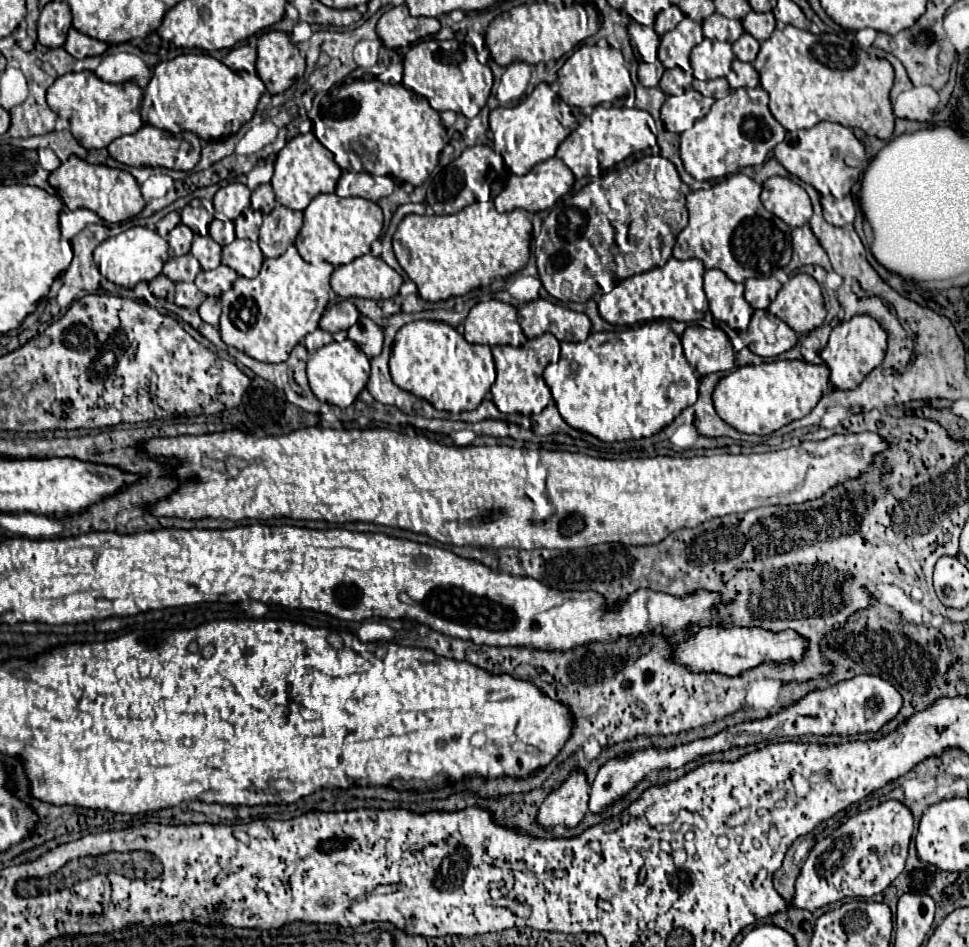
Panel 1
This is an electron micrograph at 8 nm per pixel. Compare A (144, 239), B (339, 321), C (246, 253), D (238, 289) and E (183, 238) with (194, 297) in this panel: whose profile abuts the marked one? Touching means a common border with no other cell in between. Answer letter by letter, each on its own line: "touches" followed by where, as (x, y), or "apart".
A: apart
B: apart
C: apart
D: apart
E: apart

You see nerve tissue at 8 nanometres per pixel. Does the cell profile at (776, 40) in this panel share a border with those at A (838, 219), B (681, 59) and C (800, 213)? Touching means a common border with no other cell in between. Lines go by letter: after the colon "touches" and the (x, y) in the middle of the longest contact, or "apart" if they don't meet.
A: touches (825, 120)
B: apart
C: apart

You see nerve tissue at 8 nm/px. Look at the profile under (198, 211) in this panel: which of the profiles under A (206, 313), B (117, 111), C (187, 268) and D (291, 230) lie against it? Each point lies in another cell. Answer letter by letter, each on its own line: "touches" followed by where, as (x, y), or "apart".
A: apart
B: apart
C: apart
D: apart

